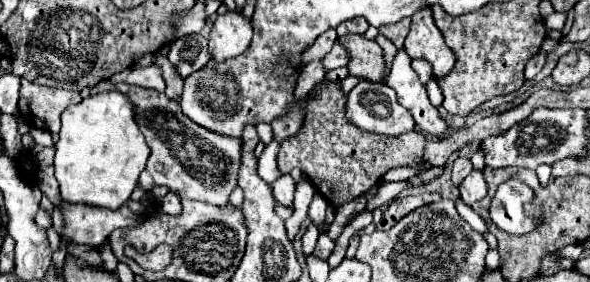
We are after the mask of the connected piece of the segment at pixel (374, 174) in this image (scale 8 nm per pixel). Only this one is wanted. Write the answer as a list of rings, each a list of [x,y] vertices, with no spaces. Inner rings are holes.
[[[339,83],[321,87],[315,101],[309,101],[307,105],[307,115],[299,133],[283,141],[279,147],[277,163],[281,173],[299,167],[333,207],[339,207],[363,195],[369,187],[377,185],[379,179],[393,167],[417,167],[419,177],[425,183],[439,175],[439,169],[423,167],[425,165],[423,153],[427,143],[427,137],[423,133],[409,131],[401,137],[365,133],[347,121],[345,101],[347,97],[341,93]]]

